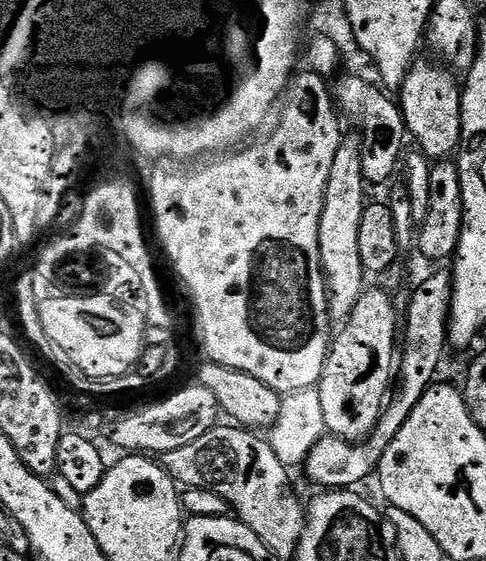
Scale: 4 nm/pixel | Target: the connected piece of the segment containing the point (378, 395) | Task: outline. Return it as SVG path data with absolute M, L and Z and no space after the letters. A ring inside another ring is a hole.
M377 286L365 289L359 297L356 306L350 312L343 323L343 328L331 341L328 357L322 370L322 378L318 385L318 391L322 398L322 418L324 427L329 433L343 440L363 442L376 429L376 423L384 413L386 401L390 396L390 389L394 384L394 359L398 344L398 329L400 326L400 314L396 312L393 295L387 290Z

